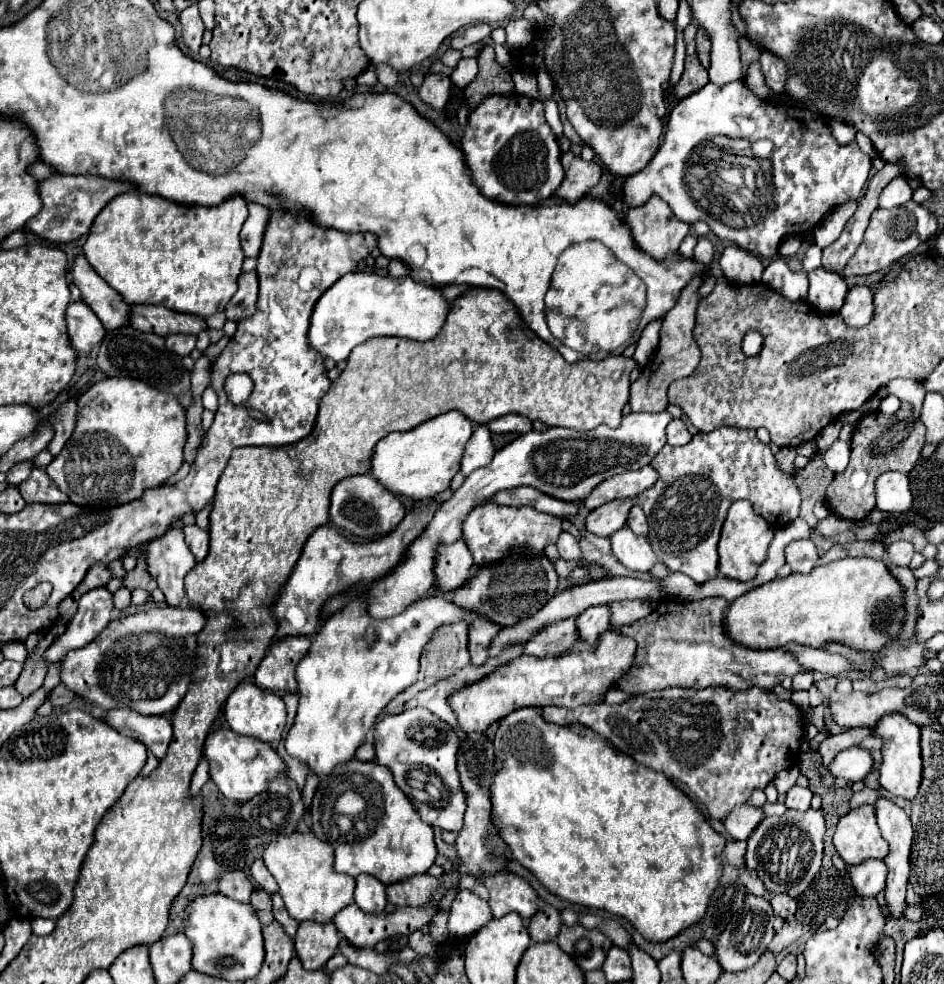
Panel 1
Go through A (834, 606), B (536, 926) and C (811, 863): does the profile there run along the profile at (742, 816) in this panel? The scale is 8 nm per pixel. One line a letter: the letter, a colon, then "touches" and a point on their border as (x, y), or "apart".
A: apart
B: apart
C: touches (755, 828)

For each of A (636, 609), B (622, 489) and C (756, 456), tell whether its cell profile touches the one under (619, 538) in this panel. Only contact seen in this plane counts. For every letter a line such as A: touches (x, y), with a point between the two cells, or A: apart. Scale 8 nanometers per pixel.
A: apart
B: apart
C: touches (652, 548)

